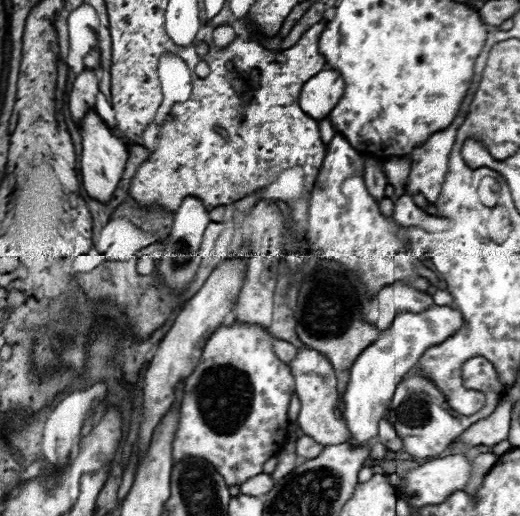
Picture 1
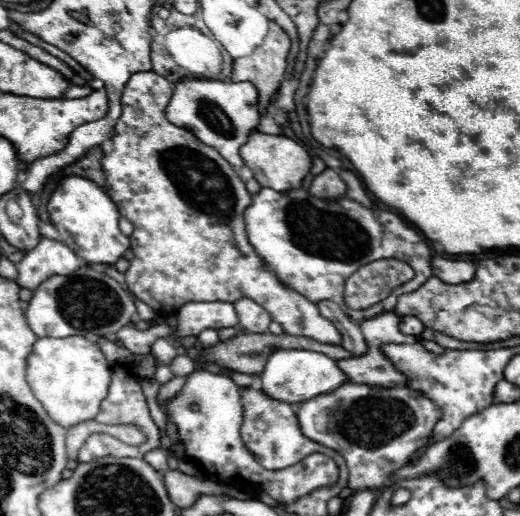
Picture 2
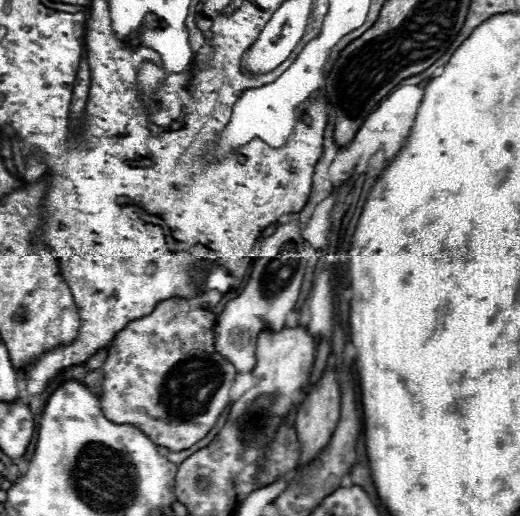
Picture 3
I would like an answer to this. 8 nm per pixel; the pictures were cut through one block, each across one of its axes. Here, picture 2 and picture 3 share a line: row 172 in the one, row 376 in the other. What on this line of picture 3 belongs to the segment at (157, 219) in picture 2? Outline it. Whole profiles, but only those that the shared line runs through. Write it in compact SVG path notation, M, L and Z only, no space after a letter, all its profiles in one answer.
M168 298L162 300L148 316L122 328L108 346L108 358L102 366L104 382L100 406L104 408L108 420L116 424L132 424L140 428L154 444L174 452L188 450L202 440L230 404L230 388L238 374L236 368L214 350L214 326L214 312L192 308L186 298Z

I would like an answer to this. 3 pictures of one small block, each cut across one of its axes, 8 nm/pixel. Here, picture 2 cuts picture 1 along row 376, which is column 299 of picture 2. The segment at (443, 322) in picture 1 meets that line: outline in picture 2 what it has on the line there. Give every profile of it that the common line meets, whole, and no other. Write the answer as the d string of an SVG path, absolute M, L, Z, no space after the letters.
M276 350L270 354L264 372L260 374L260 380L262 380L262 390L268 396L284 400L288 404L300 404L318 394L336 390L340 384L346 382L346 376L344 372L340 372L336 362L326 354L312 350Z

